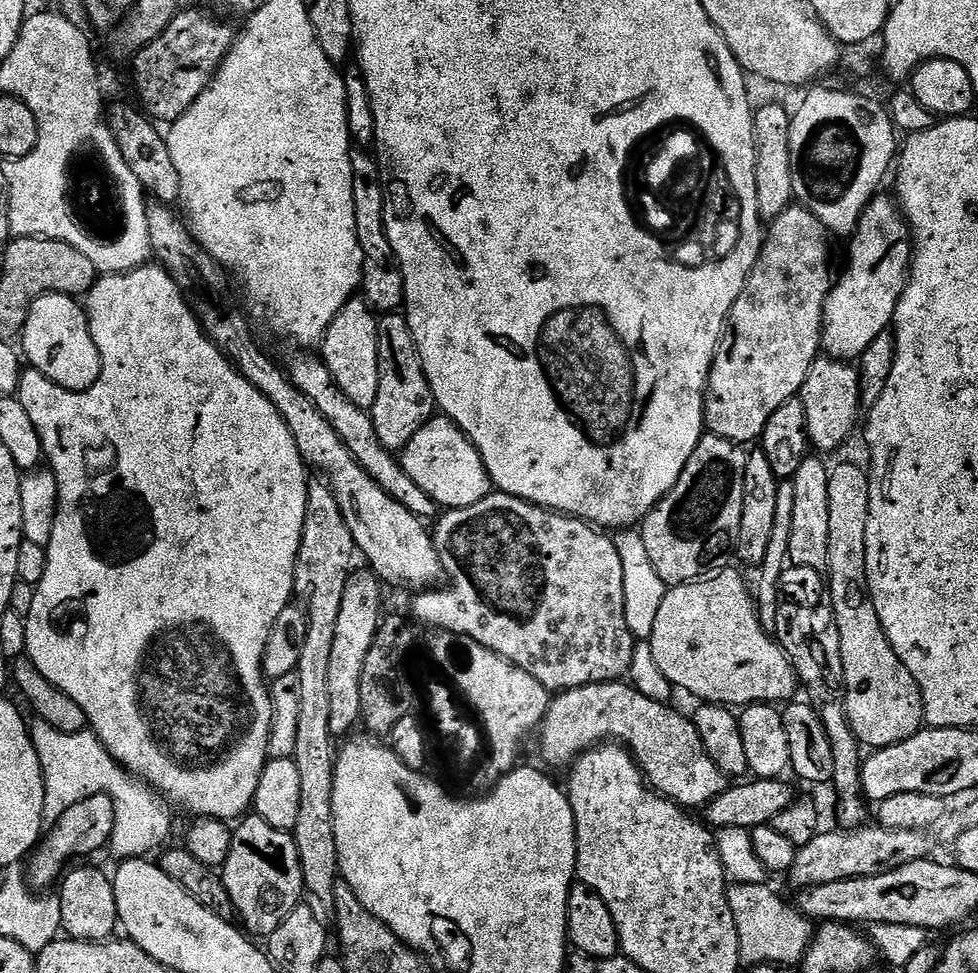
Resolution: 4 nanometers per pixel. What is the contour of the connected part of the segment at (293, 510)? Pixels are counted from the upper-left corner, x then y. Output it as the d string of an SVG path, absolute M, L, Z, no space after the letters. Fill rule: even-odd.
M143 266L133 269L131 272L122 272L116 275L101 275L88 292L87 303L92 303L92 308L90 307L90 327L101 362L100 377L89 388L83 390L63 388L50 378L46 378L42 372L34 367L29 367L24 371L20 379L18 403L22 406L22 410L26 410L26 414L30 414L30 422L34 422L34 430L40 435L40 447L46 457L46 464L48 460L47 467L56 475L58 498L60 499L54 518L54 534L50 534L50 542L47 547L48 565L46 566L46 574L42 574L42 582L35 585L34 604L26 615L26 646L24 651L26 656L32 660L34 666L54 687L64 691L82 708L87 716L87 723L90 725L91 731L95 732L96 737L108 748L108 752L133 776L139 776L145 784L155 788L165 800L171 802L177 809L185 808L186 811L193 812L191 814L193 817L236 822L255 805L258 784L270 759L268 747L271 746L272 740L274 741L276 710L272 702L269 681L264 675L264 655L270 642L270 632L274 630L274 622L278 622L278 614L282 614L282 610L290 607L294 600L296 559L300 554L302 530L306 522L306 502L308 501L310 476L304 473L306 461L294 442L294 434L290 434L286 422L282 422L276 407L261 392L254 390L254 386L221 354L218 346L214 346L214 342L204 333L200 319L192 311L191 304L184 297L171 274L165 268L150 267Z

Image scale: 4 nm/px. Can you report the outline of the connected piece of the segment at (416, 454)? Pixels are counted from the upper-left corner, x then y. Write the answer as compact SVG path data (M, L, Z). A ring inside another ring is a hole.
M443 414L433 415L431 420L410 438L402 450L402 463L406 474L430 494L430 498L441 509L465 508L482 502L493 491L494 485L480 457L480 451L472 439L453 420Z

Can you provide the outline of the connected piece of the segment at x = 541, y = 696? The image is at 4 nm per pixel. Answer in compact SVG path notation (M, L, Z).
M469 643L466 650L470 654L468 672L458 673L460 684L464 684L464 697L467 703L484 712L484 720L488 720L488 728L492 731L492 741L500 751L502 766L509 773L517 767L520 747L528 735L535 733L544 722L548 713L550 693L526 670L514 666L509 660L503 660L481 644Z

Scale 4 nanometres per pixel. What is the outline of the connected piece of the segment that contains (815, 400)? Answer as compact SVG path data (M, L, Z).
M821 354L810 366L798 398L806 410L806 426L811 447L820 454L832 452L847 442L848 435L856 428L856 419L859 416L861 419L859 371L851 363Z

